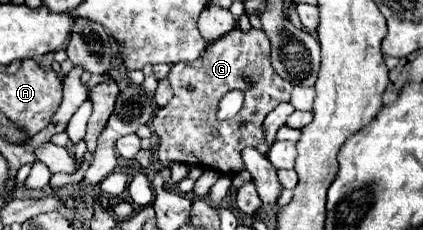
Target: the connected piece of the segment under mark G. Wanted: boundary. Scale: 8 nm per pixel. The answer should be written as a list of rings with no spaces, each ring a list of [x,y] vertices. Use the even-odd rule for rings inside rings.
[[[234,29],[228,37],[216,41],[216,45],[208,45],[206,51],[192,63],[176,63],[170,69],[168,81],[174,89],[174,99],[158,109],[152,127],[160,139],[158,155],[162,165],[170,167],[170,163],[186,163],[196,167],[208,167],[224,175],[236,175],[244,171],[242,149],[254,147],[262,155],[270,151],[266,143],[262,123],[264,117],[282,101],[290,101],[292,83],[284,81],[270,63],[270,41],[264,31],[252,29],[248,33]],[[244,77],[250,77],[254,85],[246,85]],[[240,89],[246,95],[244,109],[234,115],[234,119],[218,121],[218,101],[228,93]],[[212,129],[218,129],[218,137],[212,135]]]

